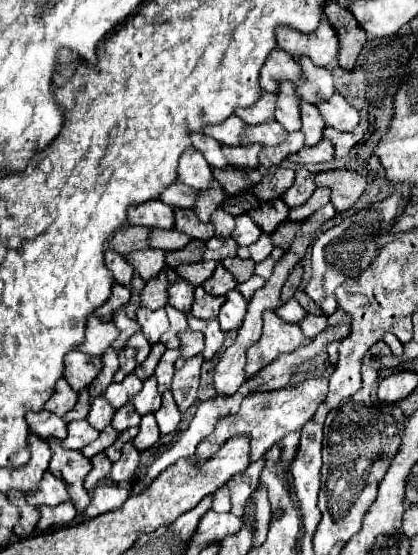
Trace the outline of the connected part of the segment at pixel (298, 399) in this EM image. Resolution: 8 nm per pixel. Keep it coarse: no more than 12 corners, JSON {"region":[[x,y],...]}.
{"region":[[329,380],[251,392],[211,436],[251,436],[257,460],[301,430],[327,398]]}

